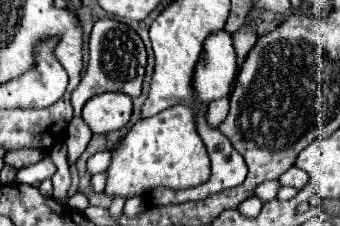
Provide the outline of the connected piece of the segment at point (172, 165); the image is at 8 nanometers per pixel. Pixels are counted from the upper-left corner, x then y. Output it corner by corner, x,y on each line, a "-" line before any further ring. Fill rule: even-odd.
180,105
150,119
140,119
122,139
122,145
112,149
112,167
106,173
106,193
110,197
144,197
152,187
188,189
204,183
210,175
210,159
204,151
202,139
196,135
194,111

